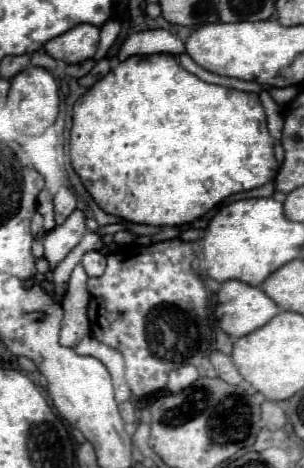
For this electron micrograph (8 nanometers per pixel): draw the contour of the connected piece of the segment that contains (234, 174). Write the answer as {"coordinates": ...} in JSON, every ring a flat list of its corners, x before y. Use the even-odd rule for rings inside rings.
{"coordinates":[[171,54,133,56,95,82,73,106,71,166,107,214,149,226,183,226,235,192,267,184,277,170,257,94,213,86,189,74]]}

